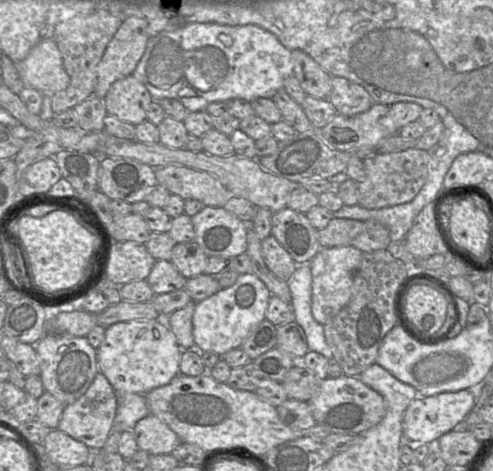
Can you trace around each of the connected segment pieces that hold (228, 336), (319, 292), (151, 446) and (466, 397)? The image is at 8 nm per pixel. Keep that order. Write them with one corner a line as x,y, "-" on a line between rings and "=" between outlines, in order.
252,272
240,274
235,283
220,288
213,295
195,304
192,317
192,333
195,349
223,356
241,347
249,333
265,318
271,293
267,286
=
352,246
322,247
310,260
312,276
311,311
314,319
327,324
347,305
353,294
353,282
363,258
363,252
=
153,414
140,419
133,428
138,448
150,455
171,454
182,443
178,435
=
475,389
443,392
433,396
417,396
407,407
402,420
402,444
415,449
429,444
461,424
475,405

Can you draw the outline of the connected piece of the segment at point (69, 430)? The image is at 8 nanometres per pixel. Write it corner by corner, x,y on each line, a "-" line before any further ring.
98,372
87,391
75,402
65,406
57,428
70,437
83,442
91,451
100,451
112,431
116,412
117,393
107,378

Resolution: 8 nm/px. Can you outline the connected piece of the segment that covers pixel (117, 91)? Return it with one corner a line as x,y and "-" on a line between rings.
133,75
115,81
103,98
108,114
134,126
147,119
153,98

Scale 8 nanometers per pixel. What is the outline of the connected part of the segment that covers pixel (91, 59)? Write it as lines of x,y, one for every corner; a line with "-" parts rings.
107,10
78,13
57,23
53,39
61,52
63,65
70,77
70,83
65,90
51,96
51,106
55,115
67,109
72,109
79,103
94,96
97,85
98,64
108,41
121,23
121,18

